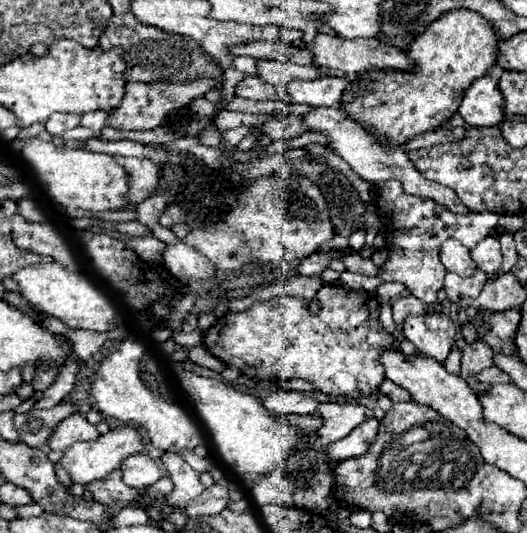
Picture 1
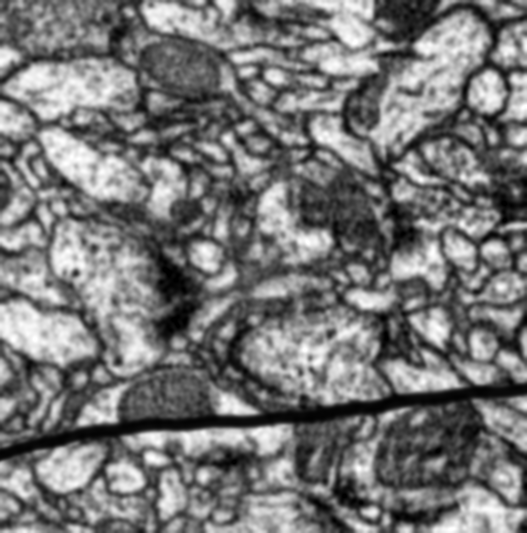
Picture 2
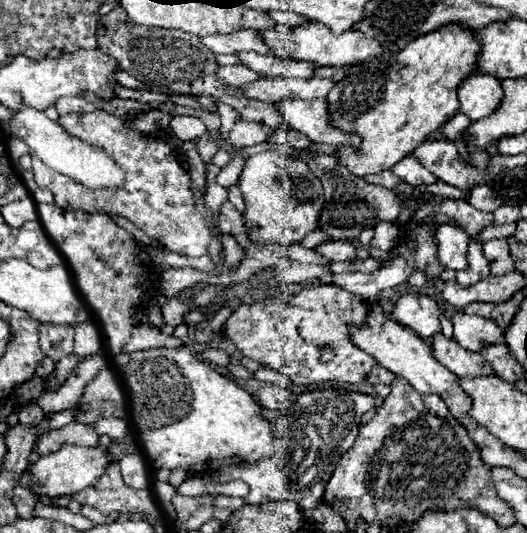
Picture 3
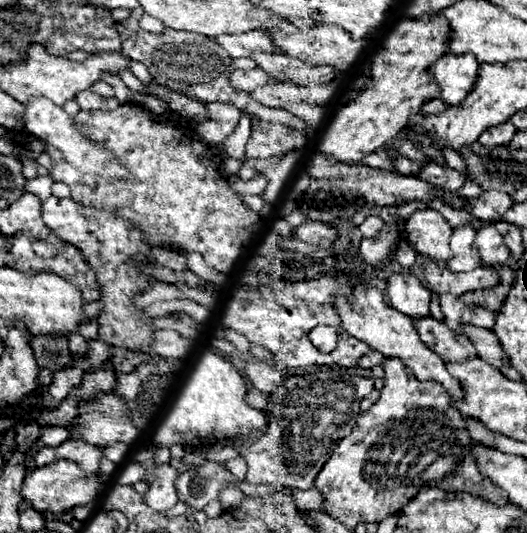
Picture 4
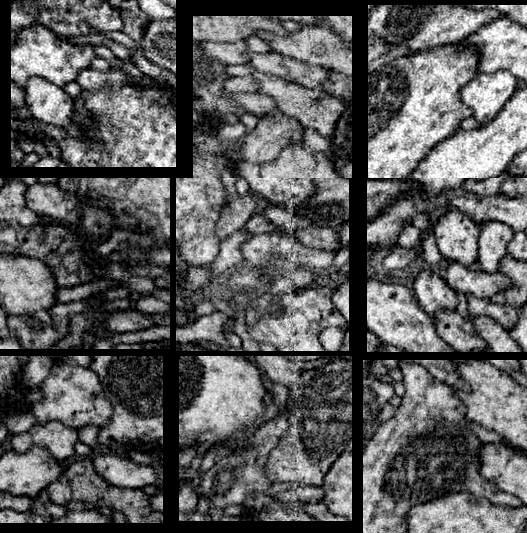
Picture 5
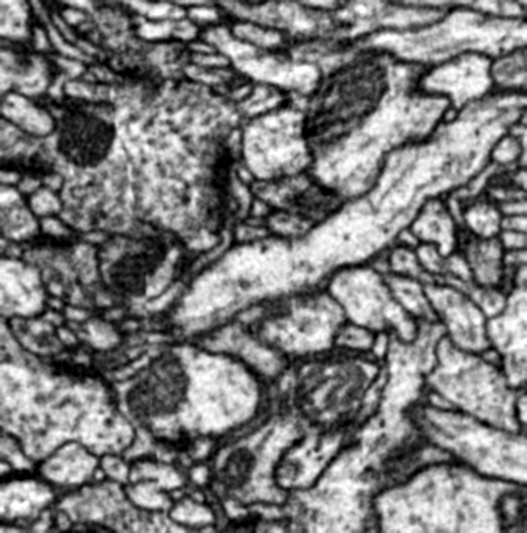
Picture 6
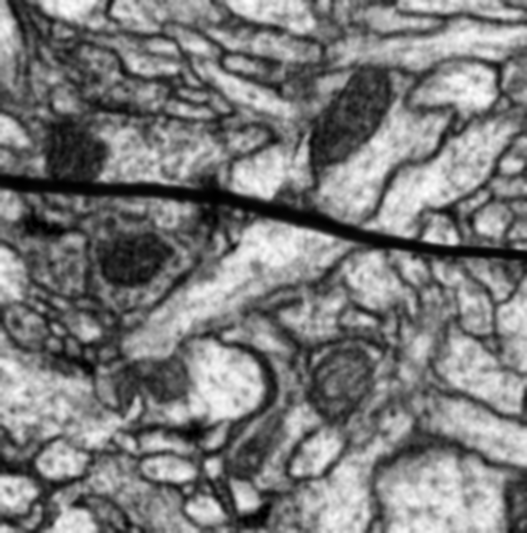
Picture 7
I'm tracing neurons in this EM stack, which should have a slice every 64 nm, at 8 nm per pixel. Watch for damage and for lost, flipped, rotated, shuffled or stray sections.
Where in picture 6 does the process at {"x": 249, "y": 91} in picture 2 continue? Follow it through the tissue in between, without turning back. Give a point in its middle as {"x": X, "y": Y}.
{"x": 202, "y": 60}

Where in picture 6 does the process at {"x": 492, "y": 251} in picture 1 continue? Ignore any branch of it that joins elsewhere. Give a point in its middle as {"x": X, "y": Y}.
{"x": 511, "y": 239}

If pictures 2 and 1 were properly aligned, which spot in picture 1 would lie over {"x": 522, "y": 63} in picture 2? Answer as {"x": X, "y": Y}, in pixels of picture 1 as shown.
{"x": 516, "y": 71}

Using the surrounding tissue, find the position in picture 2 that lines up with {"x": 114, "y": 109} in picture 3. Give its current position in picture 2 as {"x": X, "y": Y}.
{"x": 128, "y": 118}

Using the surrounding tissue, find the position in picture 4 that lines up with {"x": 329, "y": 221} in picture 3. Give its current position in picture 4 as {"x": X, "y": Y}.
{"x": 317, "y": 205}

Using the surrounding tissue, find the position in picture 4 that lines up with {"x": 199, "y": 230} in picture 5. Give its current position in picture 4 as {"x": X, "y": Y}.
{"x": 221, "y": 248}

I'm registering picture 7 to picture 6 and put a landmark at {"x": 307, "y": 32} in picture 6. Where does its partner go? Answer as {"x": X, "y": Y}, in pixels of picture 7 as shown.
{"x": 298, "y": 64}

